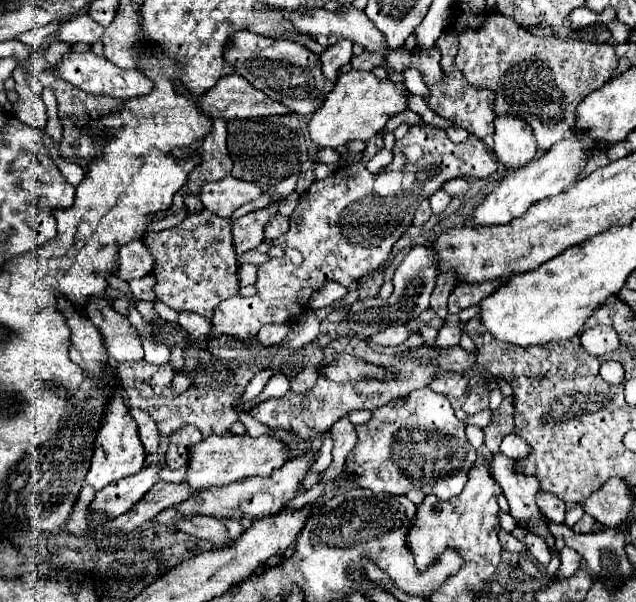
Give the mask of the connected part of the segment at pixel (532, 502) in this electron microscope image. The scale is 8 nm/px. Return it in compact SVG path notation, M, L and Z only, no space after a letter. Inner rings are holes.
M504 454L492 456L492 476L496 476L496 482L502 486L504 496L510 504L510 514L514 516L518 526L546 540L550 554L558 556L558 552L554 550L556 540L552 538L552 532L548 528L548 518L536 504L536 494L542 490L540 482L534 476L520 474L516 470L516 462Z

